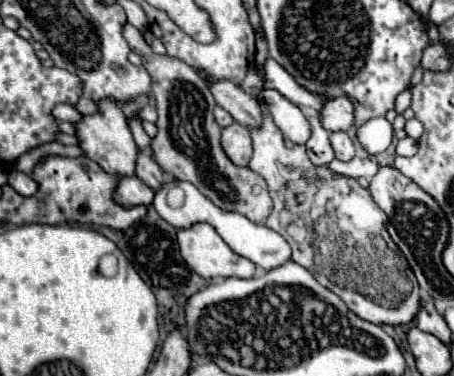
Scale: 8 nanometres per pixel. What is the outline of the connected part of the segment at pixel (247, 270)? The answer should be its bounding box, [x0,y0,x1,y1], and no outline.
[177,223,255,279]

